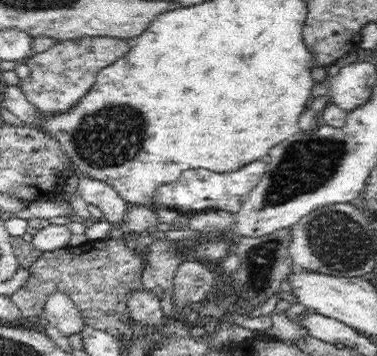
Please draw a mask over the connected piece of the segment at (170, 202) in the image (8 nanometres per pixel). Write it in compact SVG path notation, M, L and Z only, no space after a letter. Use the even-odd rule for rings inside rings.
M259 159L255 162L245 164L235 172L213 172L207 169L191 169L181 173L175 182L163 184L155 194L156 206L162 205L183 212L210 211L221 209L232 213L239 212L243 202L247 200L249 192L259 184L265 174L265 160Z

